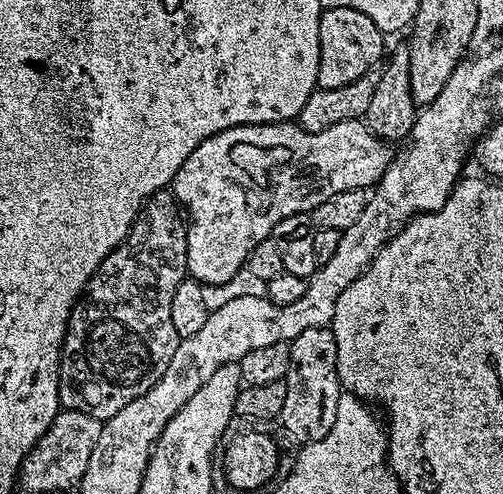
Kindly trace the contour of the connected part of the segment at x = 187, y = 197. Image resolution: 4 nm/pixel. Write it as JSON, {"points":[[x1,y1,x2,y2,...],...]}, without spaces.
{"points":[[362,120,336,122,336,126,328,126,326,130,320,130,319,132,304,130,301,124,297,122,283,122,281,124,245,124,244,126,236,126,235,128,212,134,212,138,200,142,200,146,196,146,192,150,192,154,188,154,188,158,184,158,184,166,180,166,180,170,176,170,172,185,174,198,184,209,185,215,188,217,186,226,187,273,201,285,228,282,247,263,253,248,258,243,264,242,265,239,271,237,273,227,282,219,302,213,309,214,313,208,320,206,320,202,324,202,328,198,332,198,332,194,340,194,344,190,352,190,353,188,373,189,380,177,386,172,391,171,392,164,390,164,390,159,393,158,394,152,390,148,393,147,387,141,375,136]]}

